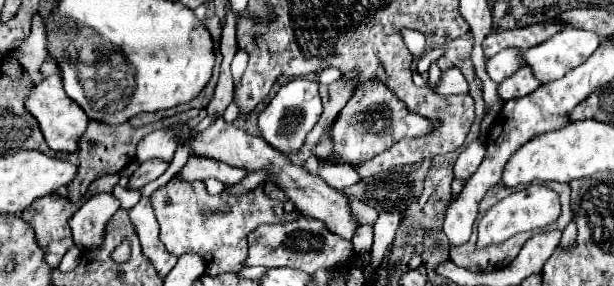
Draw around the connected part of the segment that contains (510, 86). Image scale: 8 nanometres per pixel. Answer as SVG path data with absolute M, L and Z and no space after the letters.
M521 67L519 73L511 75L509 79L505 79L503 83L499 83L499 95L503 101L513 99L513 97L521 97L521 95L529 95L533 93L541 83L537 81L537 77L533 75L533 71L529 67Z

